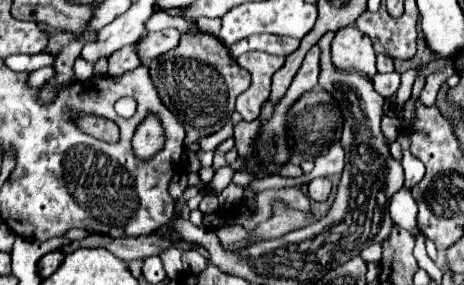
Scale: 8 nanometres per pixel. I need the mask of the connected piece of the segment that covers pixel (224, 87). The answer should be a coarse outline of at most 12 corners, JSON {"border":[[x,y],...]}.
{"border":[[182,34],[150,62],[184,144],[214,134],[250,86],[218,38]]}

